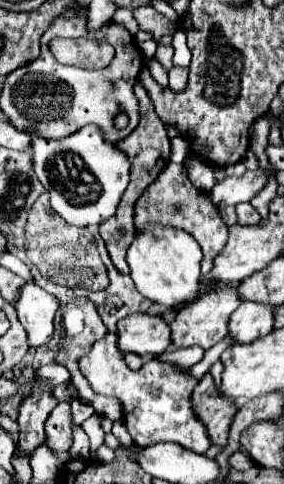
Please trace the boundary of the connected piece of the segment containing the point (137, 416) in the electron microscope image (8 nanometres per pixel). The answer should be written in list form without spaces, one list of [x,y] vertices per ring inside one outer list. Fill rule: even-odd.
[[[105,334],[95,342],[95,346],[79,358],[79,370],[97,394],[121,400],[123,420],[137,446],[151,446],[169,440],[197,454],[203,454],[211,446],[203,422],[197,420],[191,410],[191,392],[197,382],[185,370],[175,370],[171,364],[159,362],[157,358],[145,362],[137,372],[129,370],[117,348],[115,334]]]

